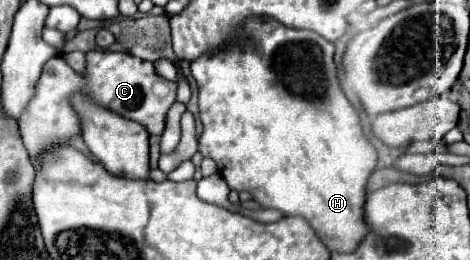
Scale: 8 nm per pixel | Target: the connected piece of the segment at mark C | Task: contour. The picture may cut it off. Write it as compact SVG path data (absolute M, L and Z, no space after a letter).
M88 51L84 73L76 73L62 57L48 59L42 77L36 85L36 93L20 115L22 139L30 157L34 157L36 167L42 153L66 145L72 141L72 137L78 137L82 133L78 111L74 111L74 105L70 101L76 93L90 97L98 107L104 107L126 119L142 123L152 135L162 135L166 113L176 101L176 83L162 79L154 71L152 63L118 51Z

